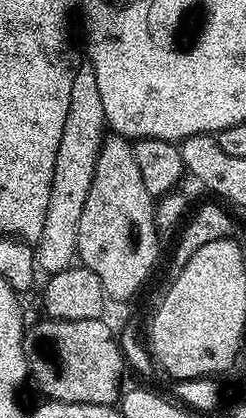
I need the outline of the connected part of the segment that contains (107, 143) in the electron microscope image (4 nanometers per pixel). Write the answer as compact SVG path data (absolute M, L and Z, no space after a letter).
M107 133L96 157L92 186L80 217L77 257L83 267L99 277L111 299L132 297L149 280L158 262L160 227L155 221L155 205L155 195L144 188L131 139Z

